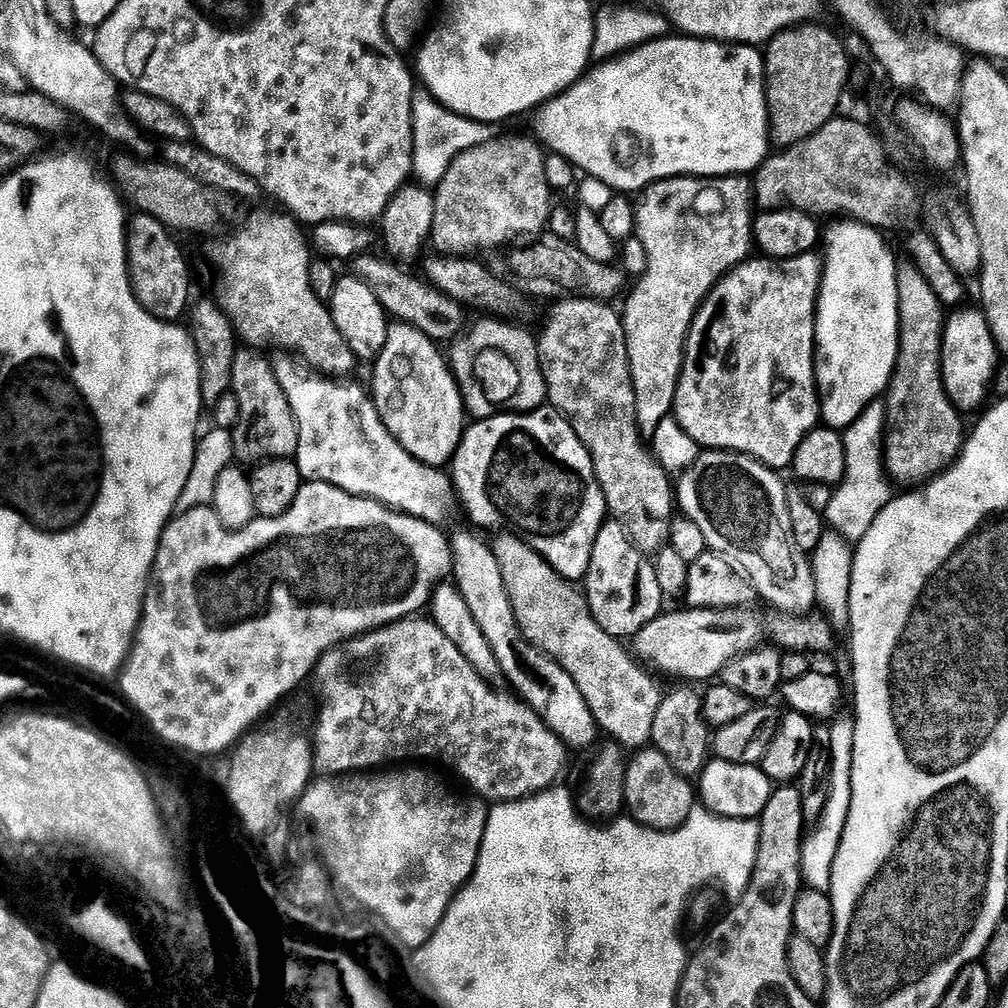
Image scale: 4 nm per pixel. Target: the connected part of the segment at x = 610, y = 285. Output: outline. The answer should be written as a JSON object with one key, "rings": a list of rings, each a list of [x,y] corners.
{"rings":[[[544,234],[529,244],[532,244],[529,248],[515,249],[517,250],[516,276],[524,283],[525,293],[533,292],[536,296],[552,296],[551,298],[559,297],[561,294],[571,294],[576,298],[585,296],[590,300],[608,302],[613,299],[611,296],[625,291],[626,273],[623,267],[615,263],[603,264],[594,262],[594,258],[586,258],[586,254],[582,254],[580,247],[571,240]]]}

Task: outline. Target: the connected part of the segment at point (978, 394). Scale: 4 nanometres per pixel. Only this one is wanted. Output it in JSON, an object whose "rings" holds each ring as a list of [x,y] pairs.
{"rings":[[[967,308],[953,311],[947,317],[940,351],[940,377],[944,380],[944,389],[952,404],[964,414],[979,413],[985,407],[984,399],[988,392],[990,396],[998,367],[998,349],[987,318],[983,311]]]}

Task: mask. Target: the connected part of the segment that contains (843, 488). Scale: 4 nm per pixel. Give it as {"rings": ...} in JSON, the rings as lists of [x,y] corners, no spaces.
{"rings":[[[876,402],[869,404],[863,414],[842,432],[846,446],[846,474],[835,485],[826,518],[831,529],[849,542],[866,538],[866,530],[874,526],[874,518],[878,518],[881,510],[894,498],[894,484],[884,466],[886,412],[878,405]]]}

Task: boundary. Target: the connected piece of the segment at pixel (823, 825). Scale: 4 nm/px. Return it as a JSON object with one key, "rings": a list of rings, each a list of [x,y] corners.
{"rings":[[[836,718],[831,721],[832,748],[830,747],[830,791],[824,807],[824,814],[819,824],[815,825],[804,841],[803,858],[800,859],[803,883],[820,892],[828,892],[824,880],[832,880],[834,860],[838,854],[838,846],[842,842],[842,834],[846,830],[846,818],[850,814],[850,798],[852,797],[852,767],[854,766],[854,730],[855,719]]]}

